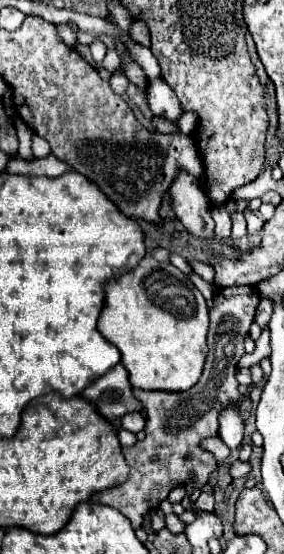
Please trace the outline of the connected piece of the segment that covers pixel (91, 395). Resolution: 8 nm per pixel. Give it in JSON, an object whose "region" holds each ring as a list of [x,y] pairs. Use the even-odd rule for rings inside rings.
{"region":[[[117,363],[113,369],[109,369],[109,373],[93,381],[81,395],[93,401],[99,413],[109,421],[117,421],[131,411],[143,411],[141,401],[133,397],[133,387],[129,385],[127,373],[121,363]]]}

